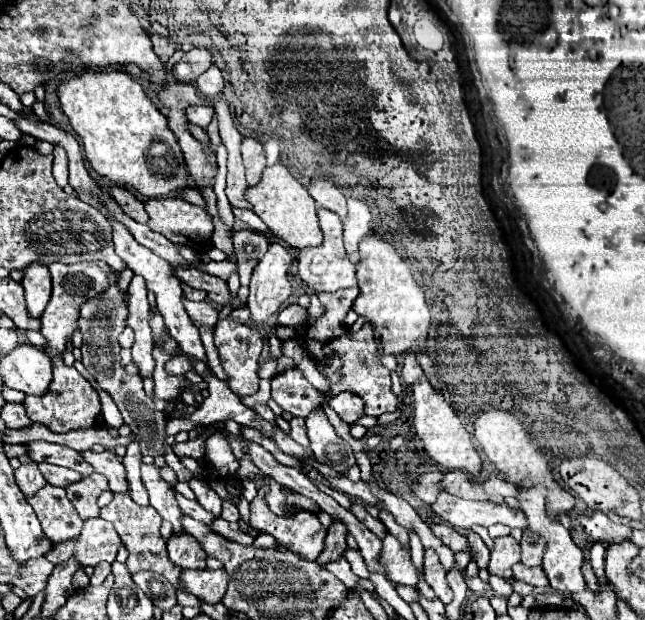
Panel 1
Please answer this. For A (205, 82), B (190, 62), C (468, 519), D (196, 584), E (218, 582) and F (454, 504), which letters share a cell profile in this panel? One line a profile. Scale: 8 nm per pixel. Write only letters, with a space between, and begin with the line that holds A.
A
B
C F
D E

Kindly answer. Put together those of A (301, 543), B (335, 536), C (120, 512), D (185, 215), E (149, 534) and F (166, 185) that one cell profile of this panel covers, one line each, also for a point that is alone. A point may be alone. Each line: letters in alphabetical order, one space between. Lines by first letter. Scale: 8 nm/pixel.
A
B
C E
D
F

